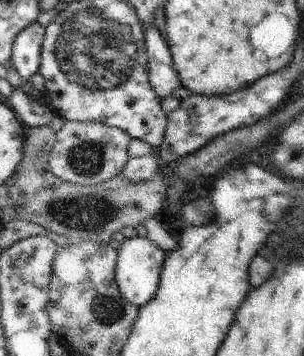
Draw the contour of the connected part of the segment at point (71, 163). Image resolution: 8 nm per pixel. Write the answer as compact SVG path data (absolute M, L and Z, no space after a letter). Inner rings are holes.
M65 121L56 132L56 141L52 146L50 171L61 180L80 185L96 185L121 174L130 159L128 146L131 137L124 130L105 123L87 121Z

